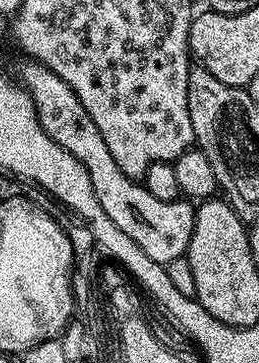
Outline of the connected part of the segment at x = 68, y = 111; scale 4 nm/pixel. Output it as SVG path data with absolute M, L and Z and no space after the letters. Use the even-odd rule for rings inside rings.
M23 61L17 79L29 93L45 133L49 133L49 137L53 137L61 149L69 149L69 153L73 153L73 157L85 165L89 181L93 181L93 193L97 193L97 201L101 201L101 209L105 209L109 221L133 237L133 241L137 241L137 245L141 245L143 252L148 257L153 257L153 261L166 265L174 259L184 258L193 237L196 204L183 197L161 201L153 197L153 193L149 193L142 182L121 173L121 169L117 169L117 161L113 161L112 154L105 146L97 125L93 125L93 117L85 113L85 105L77 101L77 93L73 93L73 89L69 89L69 85L65 85L57 73L40 63Z

